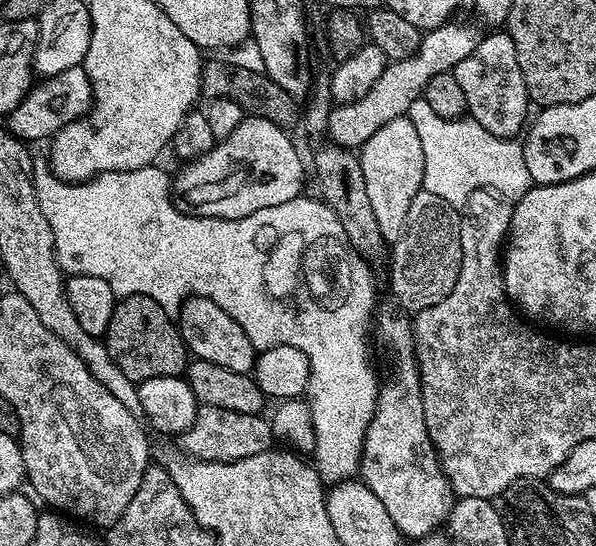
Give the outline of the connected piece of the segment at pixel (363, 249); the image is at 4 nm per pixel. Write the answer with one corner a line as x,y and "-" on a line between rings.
328,145
321,147
313,155
311,171
323,185
323,202
339,217
343,233
347,233
349,243
366,260
373,258
387,247
375,222
375,213
371,210
371,201
367,198
367,181
363,181
363,165
360,158
350,148

